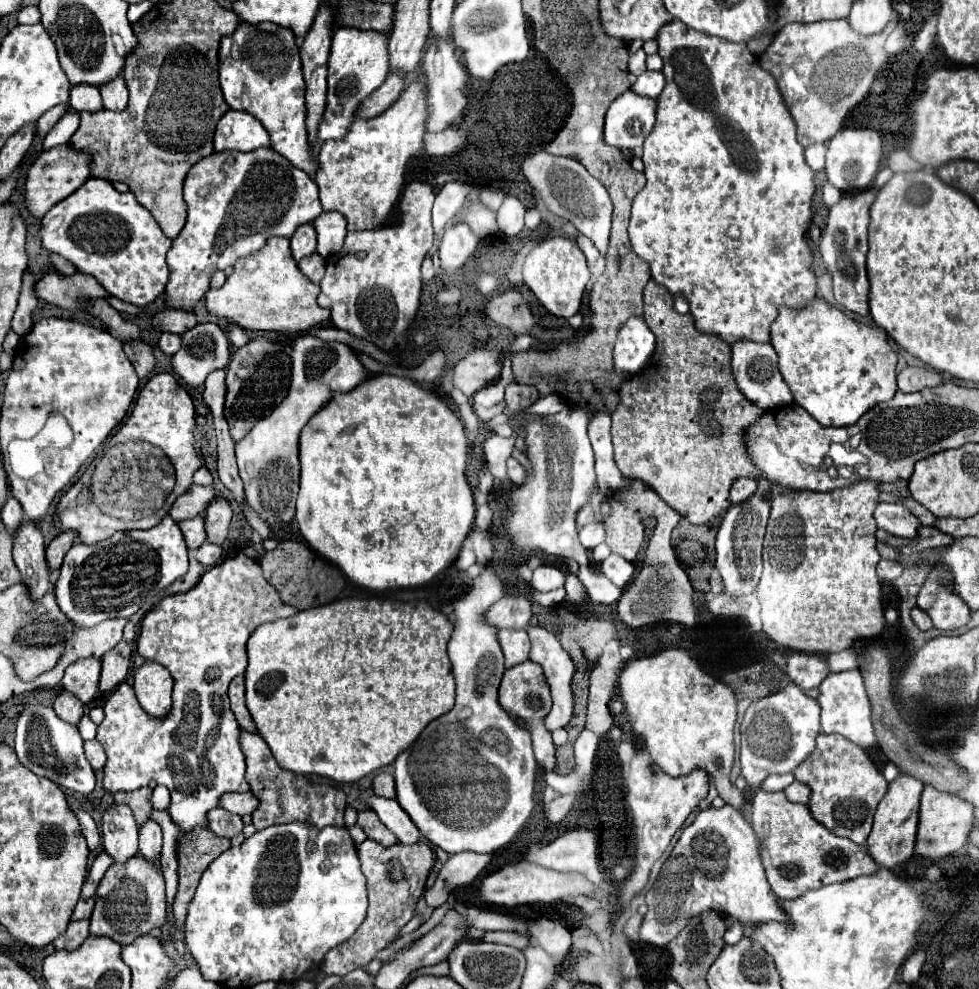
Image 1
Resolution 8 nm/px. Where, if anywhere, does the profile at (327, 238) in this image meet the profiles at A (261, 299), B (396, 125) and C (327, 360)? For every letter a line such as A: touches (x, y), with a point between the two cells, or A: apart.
A: apart
B: touches (341, 217)
C: apart

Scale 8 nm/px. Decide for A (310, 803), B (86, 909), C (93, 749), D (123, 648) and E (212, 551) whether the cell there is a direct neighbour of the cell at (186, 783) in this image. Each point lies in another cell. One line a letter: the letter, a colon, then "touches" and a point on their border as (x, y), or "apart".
A: touches (244, 760)
B: apart
C: touches (104, 751)
D: touches (136, 639)
E: touches (217, 564)

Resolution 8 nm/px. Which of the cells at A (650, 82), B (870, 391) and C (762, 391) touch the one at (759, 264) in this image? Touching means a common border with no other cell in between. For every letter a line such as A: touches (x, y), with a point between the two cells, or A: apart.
A: touches (665, 83)
B: touches (788, 308)
C: touches (751, 341)

